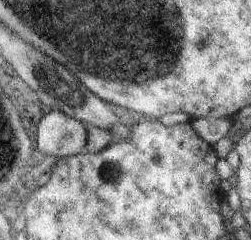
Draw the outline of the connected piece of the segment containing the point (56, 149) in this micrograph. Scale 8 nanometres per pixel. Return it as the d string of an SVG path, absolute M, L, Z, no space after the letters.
M50 111L38 125L38 149L57 159L85 151L86 124L62 111Z

